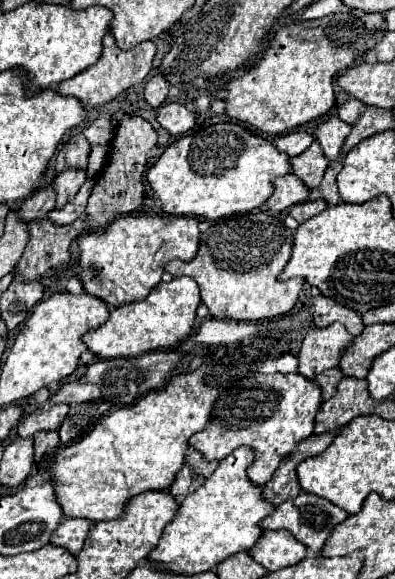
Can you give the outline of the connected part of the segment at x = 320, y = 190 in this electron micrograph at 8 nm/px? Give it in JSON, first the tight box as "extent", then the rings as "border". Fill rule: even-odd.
{"extent":[311,159,343,205],"border":[[[337,159],[337,161],[331,161],[331,163],[329,163],[321,185],[311,191],[311,199],[325,199],[329,205],[341,203],[339,191],[337,191],[337,183],[335,183],[341,167],[343,167],[343,159]]]}

